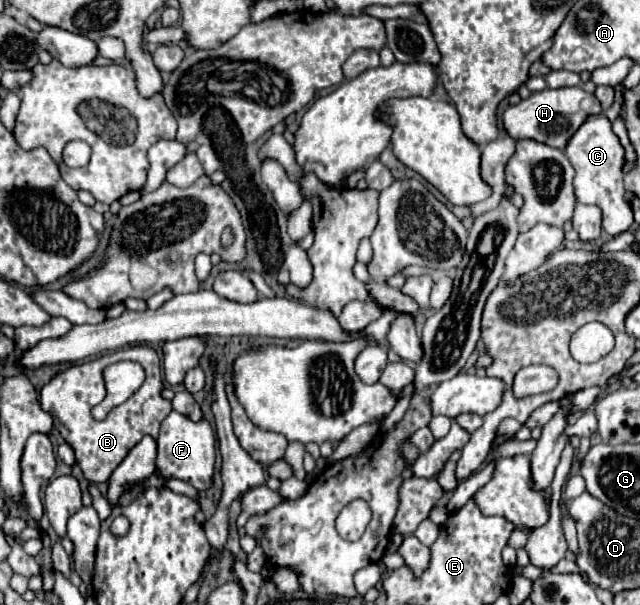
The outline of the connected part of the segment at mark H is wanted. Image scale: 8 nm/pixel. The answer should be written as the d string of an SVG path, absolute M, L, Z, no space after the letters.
M575 86L575 88L533 92L527 100L521 100L517 106L509 106L503 112L503 124L507 134L515 140L531 138L531 140L539 140L543 144L563 150L567 142L571 140L571 136L579 130L579 126L593 114L601 114L599 100L593 94Z

